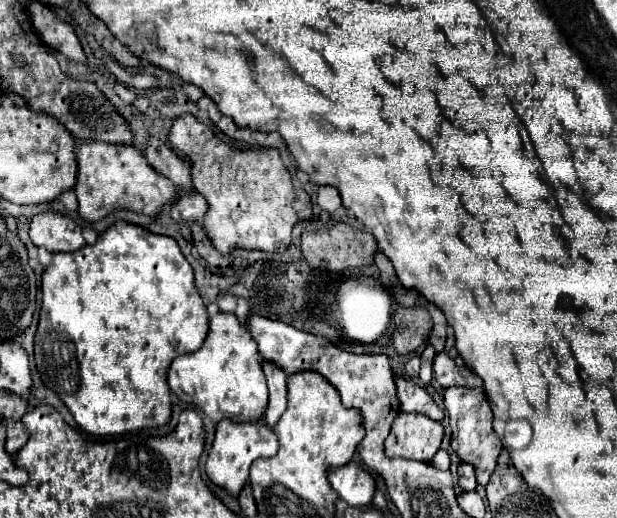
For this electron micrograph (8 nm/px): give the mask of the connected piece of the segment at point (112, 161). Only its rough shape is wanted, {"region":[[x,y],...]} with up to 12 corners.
{"region":[[82,142],[78,214],[158,214],[176,186],[136,146]]}

